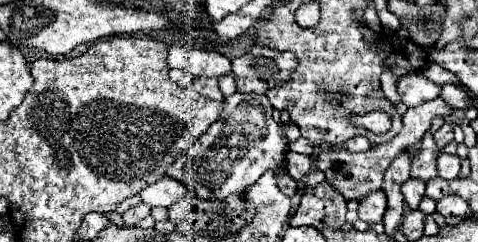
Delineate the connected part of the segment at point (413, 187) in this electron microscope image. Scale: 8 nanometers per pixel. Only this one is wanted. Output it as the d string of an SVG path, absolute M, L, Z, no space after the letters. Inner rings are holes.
M409 178L409 180L401 186L401 190L403 190L405 202L409 204L409 208L415 210L415 208L419 206L421 198L425 196L425 182L419 180L419 178Z

